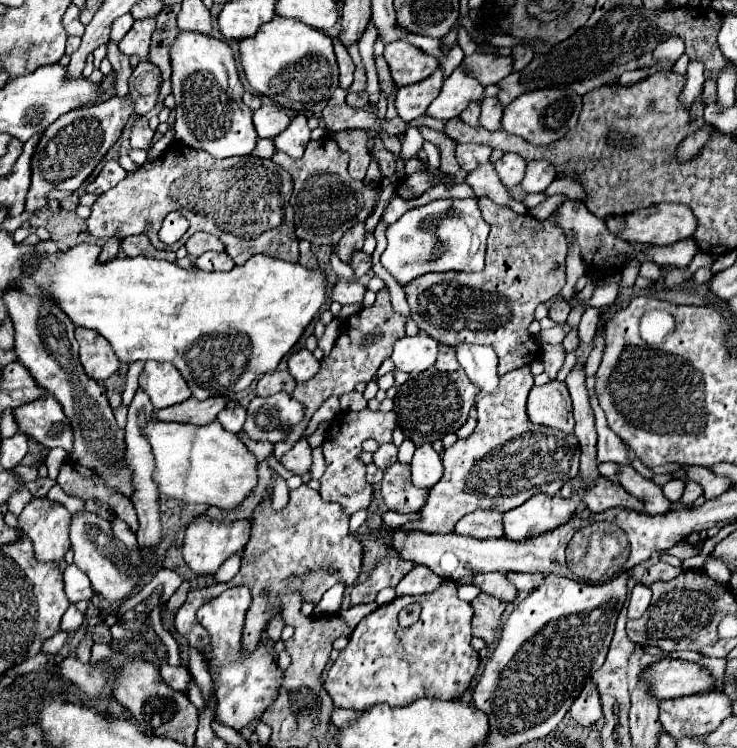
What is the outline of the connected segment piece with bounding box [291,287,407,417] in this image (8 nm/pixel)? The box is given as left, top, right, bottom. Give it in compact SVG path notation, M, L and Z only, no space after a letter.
M387 287L377 293L377 299L371 307L365 307L357 315L351 315L347 321L343 321L339 327L339 337L335 341L335 347L331 355L321 361L319 373L305 383L297 383L295 391L291 393L297 401L305 405L307 417L311 417L327 397L331 395L339 397L343 393L349 393L355 389L359 381L365 383L371 381L383 359L391 355L395 341L405 337L405 323L407 317L393 311Z

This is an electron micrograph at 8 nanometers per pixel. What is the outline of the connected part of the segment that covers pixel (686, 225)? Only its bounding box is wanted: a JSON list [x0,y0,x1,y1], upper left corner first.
[619,203,697,245]

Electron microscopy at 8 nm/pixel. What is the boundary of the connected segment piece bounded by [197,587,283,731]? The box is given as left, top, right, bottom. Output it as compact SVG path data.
M233 587L223 591L213 601L205 603L203 609L197 611L199 623L211 635L211 665L215 677L215 695L217 695L217 715L215 719L221 725L227 725L235 731L247 727L257 715L261 715L281 685L283 671L275 665L273 655L267 647L259 645L253 653L241 653L241 627L245 613L251 605L251 593L247 587Z

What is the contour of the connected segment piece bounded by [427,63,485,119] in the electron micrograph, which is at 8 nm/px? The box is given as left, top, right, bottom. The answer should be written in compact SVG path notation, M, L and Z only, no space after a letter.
M461 63L449 77L445 77L439 95L427 109L427 115L437 119L459 117L469 103L481 103L483 93L485 87L475 77L465 73L465 65Z

